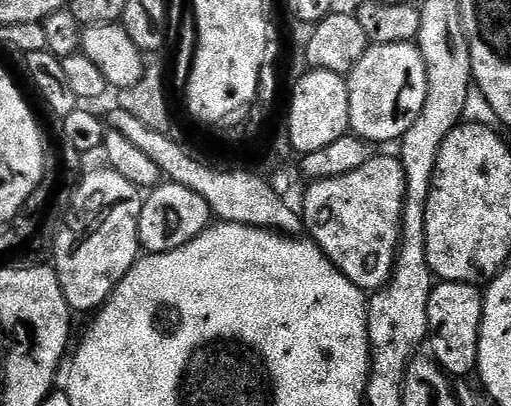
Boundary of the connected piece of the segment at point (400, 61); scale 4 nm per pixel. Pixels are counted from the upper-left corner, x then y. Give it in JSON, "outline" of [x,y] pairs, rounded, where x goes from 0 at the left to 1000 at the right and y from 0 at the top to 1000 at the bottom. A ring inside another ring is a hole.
{"outline":[[[808,103],[730,113],[703,138],[679,197],[683,308],[691,335],[720,357],[789,345],[836,254],[836,222],[824,212],[820,219],[808,195],[822,153],[820,118]]]}

